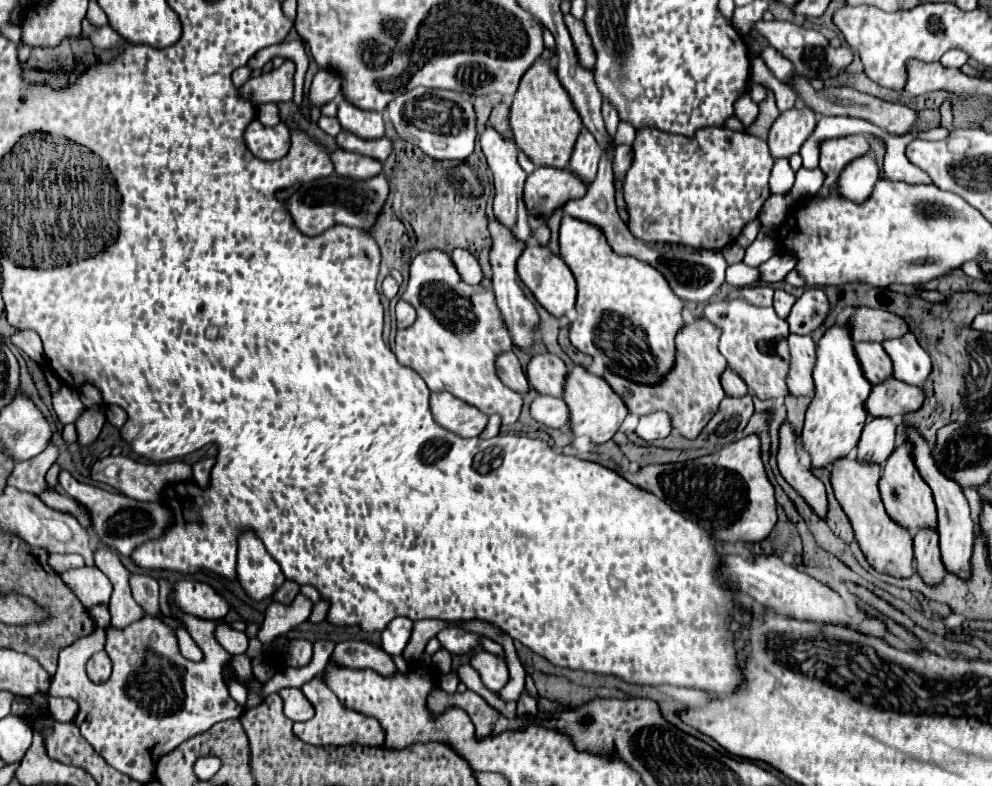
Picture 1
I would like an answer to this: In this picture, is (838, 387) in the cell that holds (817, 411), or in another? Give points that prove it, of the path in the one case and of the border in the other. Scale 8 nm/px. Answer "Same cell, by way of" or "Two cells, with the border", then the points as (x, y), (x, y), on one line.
Same cell, by way of (824, 399)

